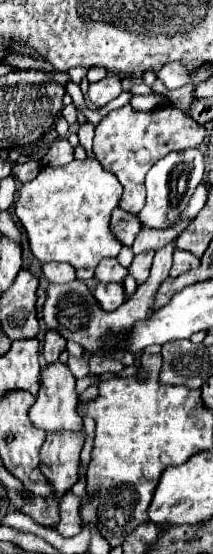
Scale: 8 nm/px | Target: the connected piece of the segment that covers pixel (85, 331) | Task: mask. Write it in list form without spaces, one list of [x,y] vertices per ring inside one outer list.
[[[167,243],[165,247],[157,249],[149,279],[141,287],[137,287],[137,291],[129,297],[129,301],[125,301],[119,309],[115,309],[111,313],[103,311],[99,307],[99,303],[89,293],[89,289],[87,289],[87,285],[83,281],[75,279],[75,281],[63,283],[63,285],[53,285],[51,283],[47,287],[47,299],[43,303],[43,321],[45,321],[45,325],[55,329],[55,331],[59,331],[67,341],[75,341],[75,343],[79,343],[81,347],[85,347],[91,353],[105,355],[103,353],[103,345],[107,341],[107,333],[109,331],[117,331],[117,333],[123,331],[123,333],[127,333],[133,327],[135,321],[141,321],[147,315],[151,315],[151,311],[153,311],[151,309],[153,295],[155,295],[157,287],[161,285],[161,281],[169,277],[169,269],[171,269],[171,263],[173,263],[173,251],[175,251],[173,243]]]

